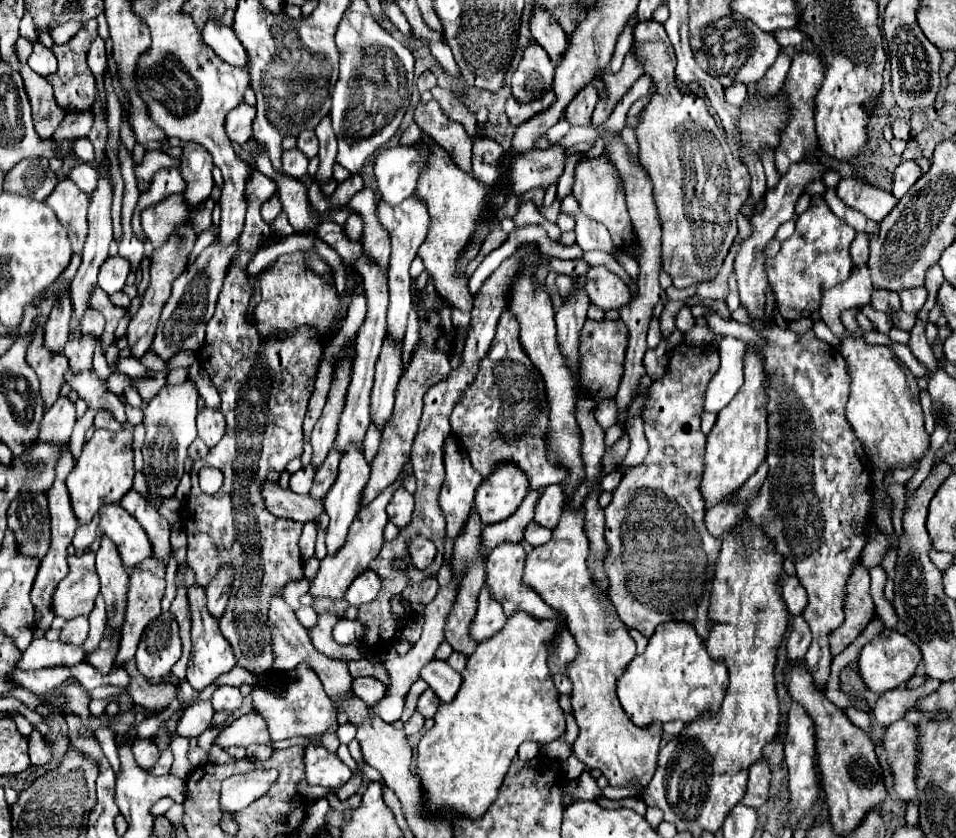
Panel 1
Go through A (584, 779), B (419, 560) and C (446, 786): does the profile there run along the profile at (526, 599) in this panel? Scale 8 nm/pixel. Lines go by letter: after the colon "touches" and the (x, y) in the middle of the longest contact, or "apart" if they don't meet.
A: apart
B: apart
C: touches (532, 615)

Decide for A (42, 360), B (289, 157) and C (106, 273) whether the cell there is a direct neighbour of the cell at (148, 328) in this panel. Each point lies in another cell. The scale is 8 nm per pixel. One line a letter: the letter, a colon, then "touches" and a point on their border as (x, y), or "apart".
A: apart
B: apart
C: apart

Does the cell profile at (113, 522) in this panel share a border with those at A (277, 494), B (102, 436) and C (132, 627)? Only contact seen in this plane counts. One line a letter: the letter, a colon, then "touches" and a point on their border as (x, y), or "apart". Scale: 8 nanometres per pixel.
A: apart
B: touches (107, 504)
C: touches (141, 562)

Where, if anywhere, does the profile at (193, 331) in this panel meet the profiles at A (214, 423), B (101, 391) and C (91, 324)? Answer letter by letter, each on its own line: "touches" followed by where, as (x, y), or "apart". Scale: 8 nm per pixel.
A: apart
B: apart
C: apart

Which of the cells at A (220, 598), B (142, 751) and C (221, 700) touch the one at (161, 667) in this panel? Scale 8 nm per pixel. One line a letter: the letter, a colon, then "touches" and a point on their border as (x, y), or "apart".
A: apart
B: apart
C: apart

